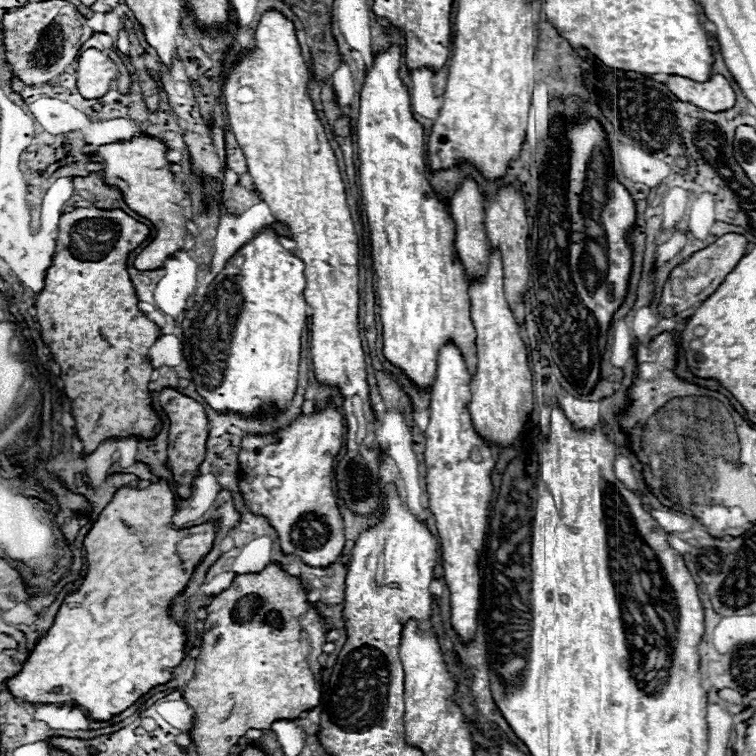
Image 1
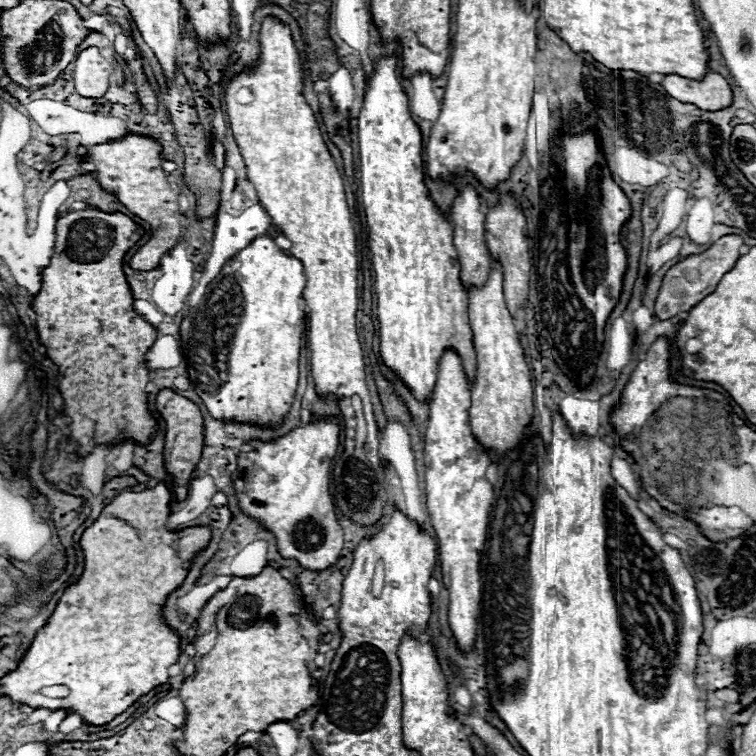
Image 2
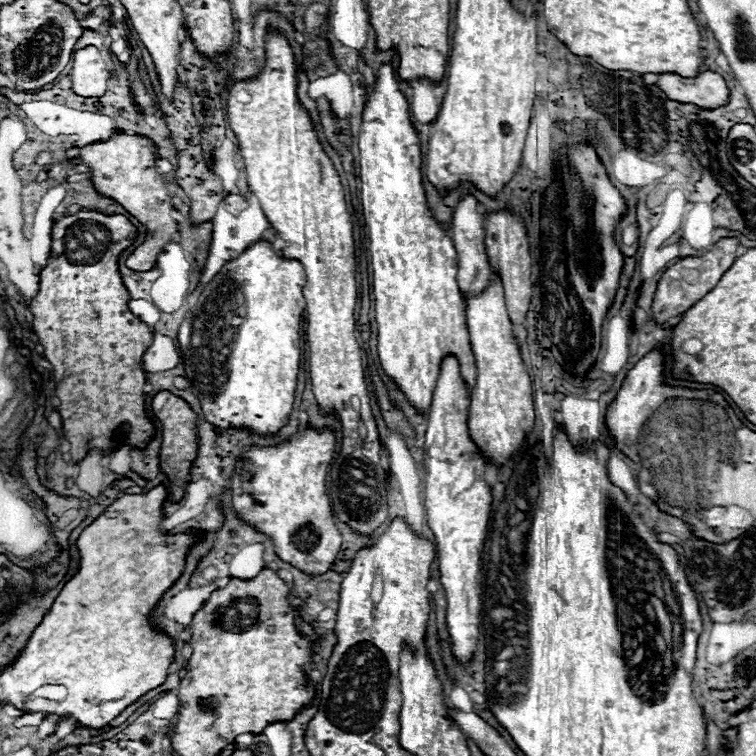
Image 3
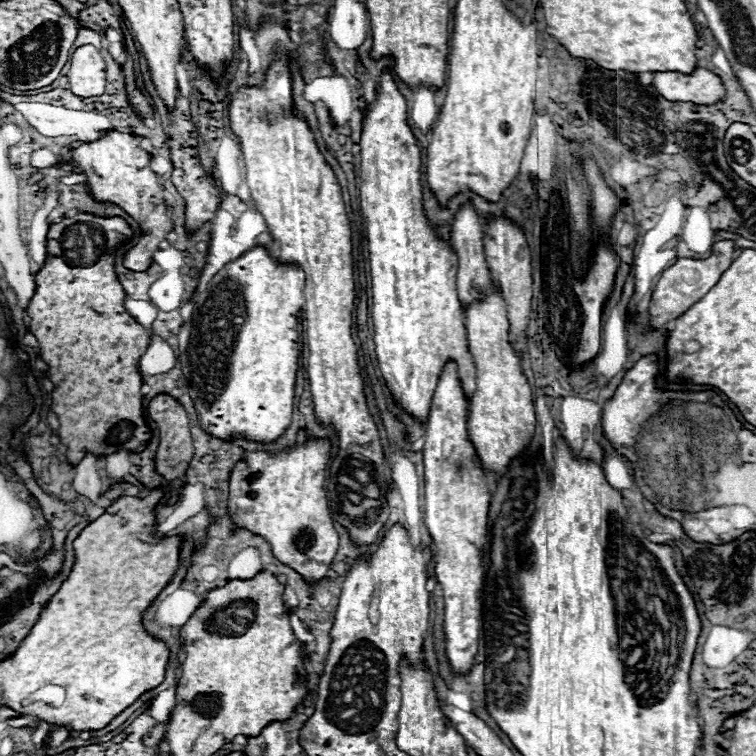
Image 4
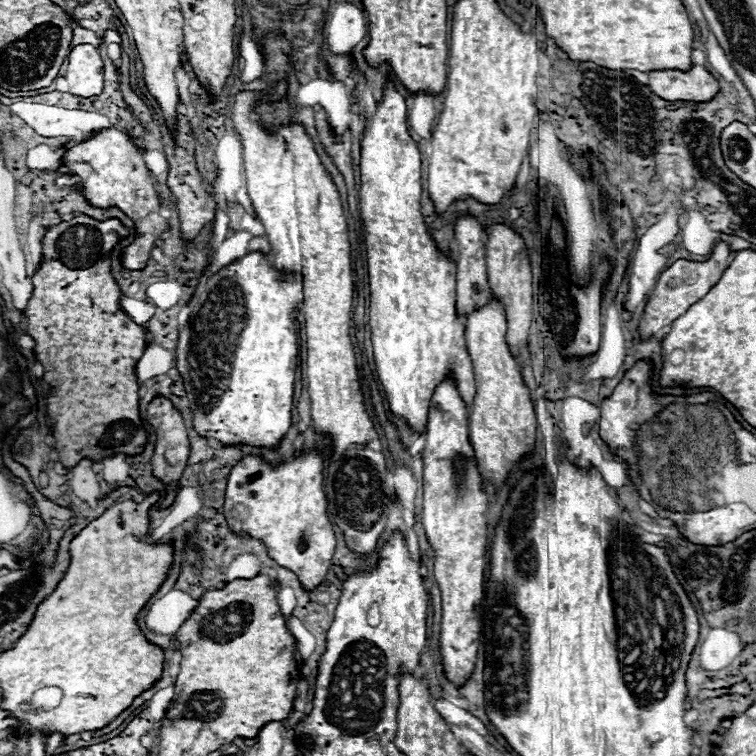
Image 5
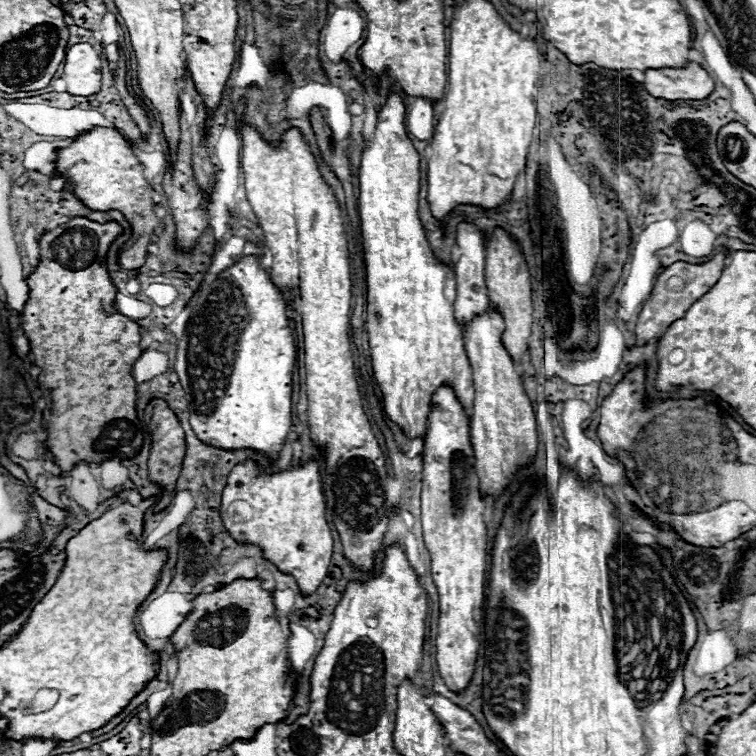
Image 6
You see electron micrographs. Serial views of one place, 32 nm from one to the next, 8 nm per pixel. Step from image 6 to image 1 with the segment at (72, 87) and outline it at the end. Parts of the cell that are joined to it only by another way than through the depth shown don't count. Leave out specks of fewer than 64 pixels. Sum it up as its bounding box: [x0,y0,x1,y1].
[76,48,116,98]

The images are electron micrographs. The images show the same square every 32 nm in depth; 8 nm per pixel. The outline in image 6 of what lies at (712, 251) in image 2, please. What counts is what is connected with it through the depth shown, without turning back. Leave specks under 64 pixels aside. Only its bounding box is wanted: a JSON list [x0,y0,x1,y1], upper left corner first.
[634,250,726,346]

